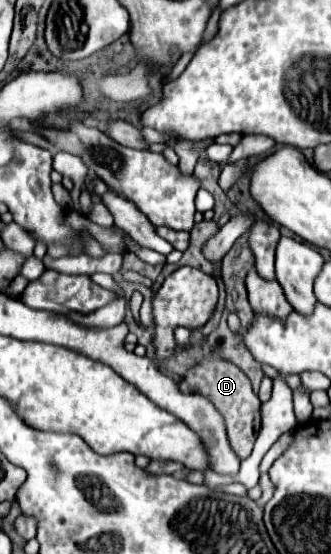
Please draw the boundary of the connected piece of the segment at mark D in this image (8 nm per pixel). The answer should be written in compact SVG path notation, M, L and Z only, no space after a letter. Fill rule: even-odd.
M205 357L201 363L193 365L185 373L185 377L179 381L179 389L183 393L197 393L207 397L225 419L229 445L235 451L235 455L239 455L241 461L251 455L253 443L257 439L257 431L261 429L261 401L253 393L251 381L237 365L233 365L223 357Z

